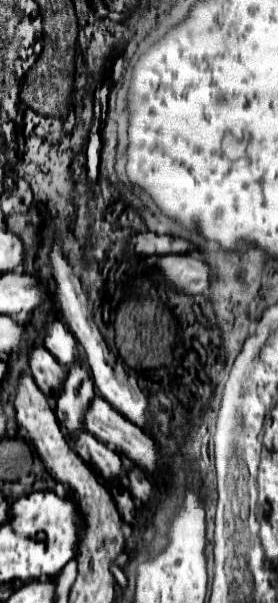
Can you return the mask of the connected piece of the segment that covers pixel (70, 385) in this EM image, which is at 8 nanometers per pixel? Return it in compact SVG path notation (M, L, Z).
M82 363L68 369L68 377L60 399L56 401L56 415L60 417L60 425L64 431L80 431L84 421L84 411L94 399L94 383L88 367Z

